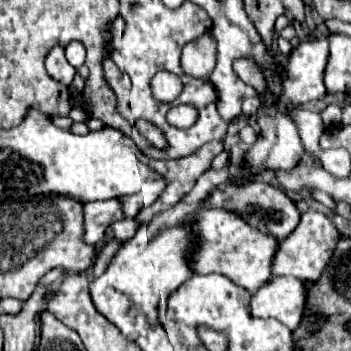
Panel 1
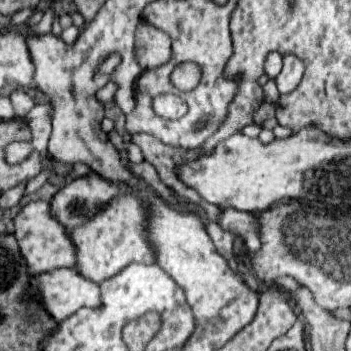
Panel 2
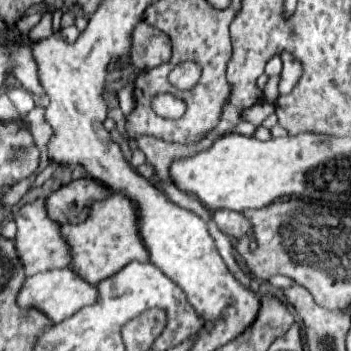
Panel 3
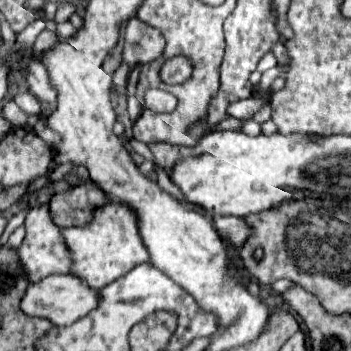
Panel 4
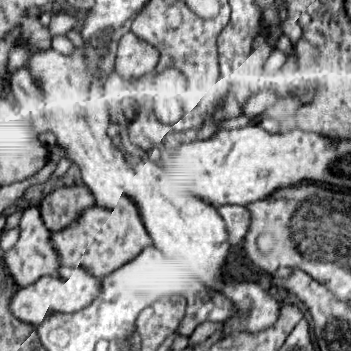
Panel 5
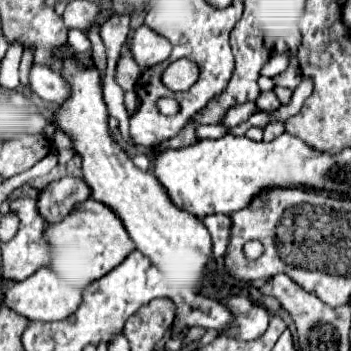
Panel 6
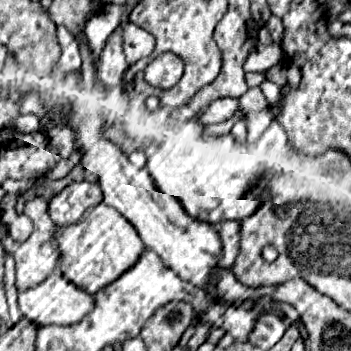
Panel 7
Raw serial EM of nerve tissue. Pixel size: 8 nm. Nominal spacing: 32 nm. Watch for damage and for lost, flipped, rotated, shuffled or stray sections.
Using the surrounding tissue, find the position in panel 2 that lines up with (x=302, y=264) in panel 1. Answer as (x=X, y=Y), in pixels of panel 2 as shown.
(x=50, y=255)

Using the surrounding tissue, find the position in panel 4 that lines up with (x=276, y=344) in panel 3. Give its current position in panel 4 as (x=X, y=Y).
(x=283, y=349)

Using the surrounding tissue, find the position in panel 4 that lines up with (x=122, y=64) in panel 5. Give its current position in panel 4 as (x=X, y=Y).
(x=129, y=50)

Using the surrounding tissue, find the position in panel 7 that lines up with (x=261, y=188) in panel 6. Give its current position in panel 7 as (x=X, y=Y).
(x=258, y=185)

